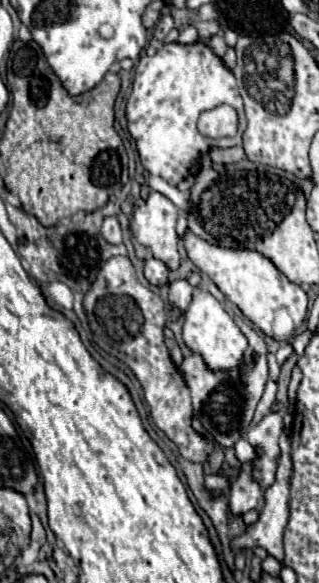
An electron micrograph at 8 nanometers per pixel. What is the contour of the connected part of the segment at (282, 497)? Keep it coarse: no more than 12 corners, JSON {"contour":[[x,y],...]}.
{"contour":[[283,434],[275,484],[265,508],[231,550],[265,548],[283,562],[283,530],[289,518],[291,442]]}

